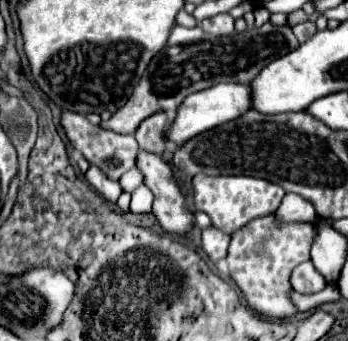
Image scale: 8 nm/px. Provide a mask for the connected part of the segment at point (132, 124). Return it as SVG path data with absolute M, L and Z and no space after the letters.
M264 24L232 36L212 36L206 32L170 32L168 44L150 60L140 84L128 98L128 102L112 114L102 128L118 134L134 134L142 120L156 112L176 112L184 102L184 96L206 90L218 82L252 82L258 72L272 60L286 56L298 48L298 40L290 26Z

